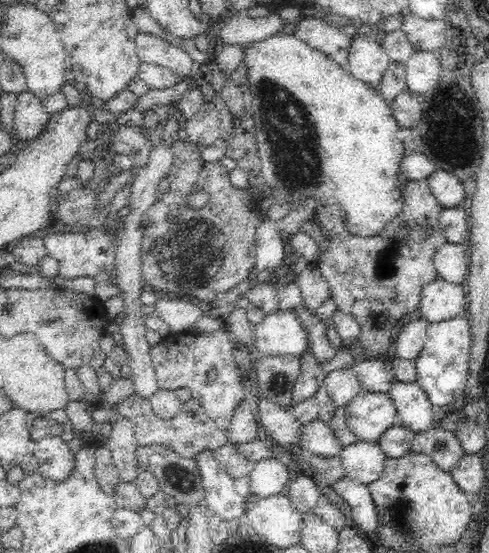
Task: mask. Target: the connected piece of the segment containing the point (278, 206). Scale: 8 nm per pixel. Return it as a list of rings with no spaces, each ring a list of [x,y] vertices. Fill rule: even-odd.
[[[290,28],[275,34],[264,41],[245,44],[242,59],[247,67],[247,84],[253,97],[250,106],[261,176],[272,187],[269,219],[279,223],[300,201],[313,197],[318,201],[317,206],[338,203],[344,208],[345,223],[350,233],[361,237],[378,236],[404,205],[398,186],[404,144],[396,138],[399,128],[390,102],[382,98],[375,88],[352,77],[330,56],[296,38]]]

